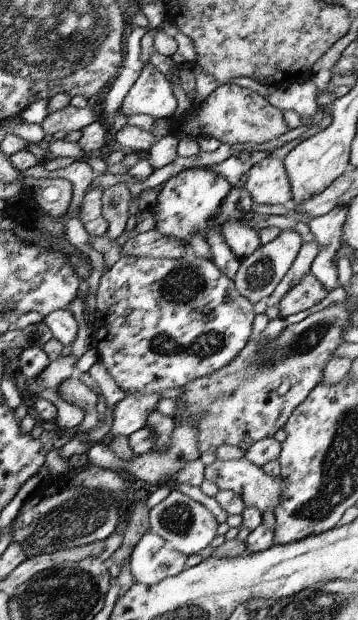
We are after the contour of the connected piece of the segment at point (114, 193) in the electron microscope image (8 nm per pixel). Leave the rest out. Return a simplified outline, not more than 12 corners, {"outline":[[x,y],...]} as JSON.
{"outline":[[125,183],[103,191],[105,236],[116,240],[129,218],[130,192]]}

